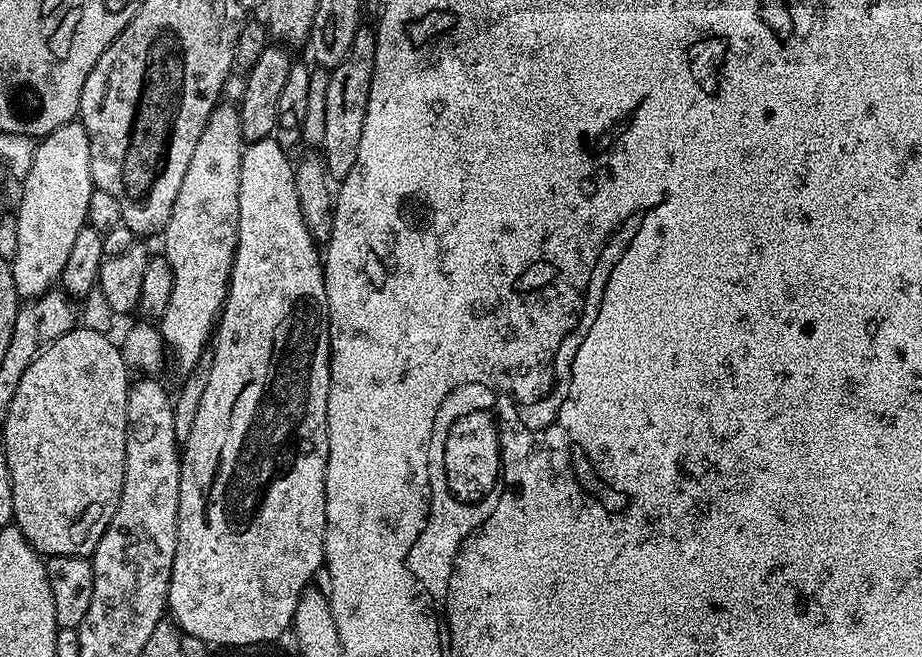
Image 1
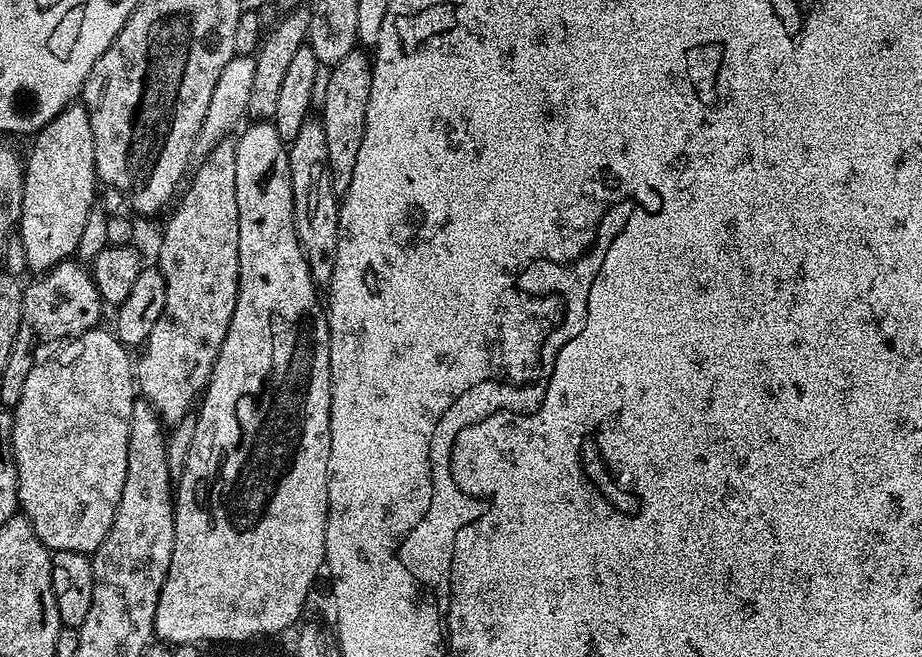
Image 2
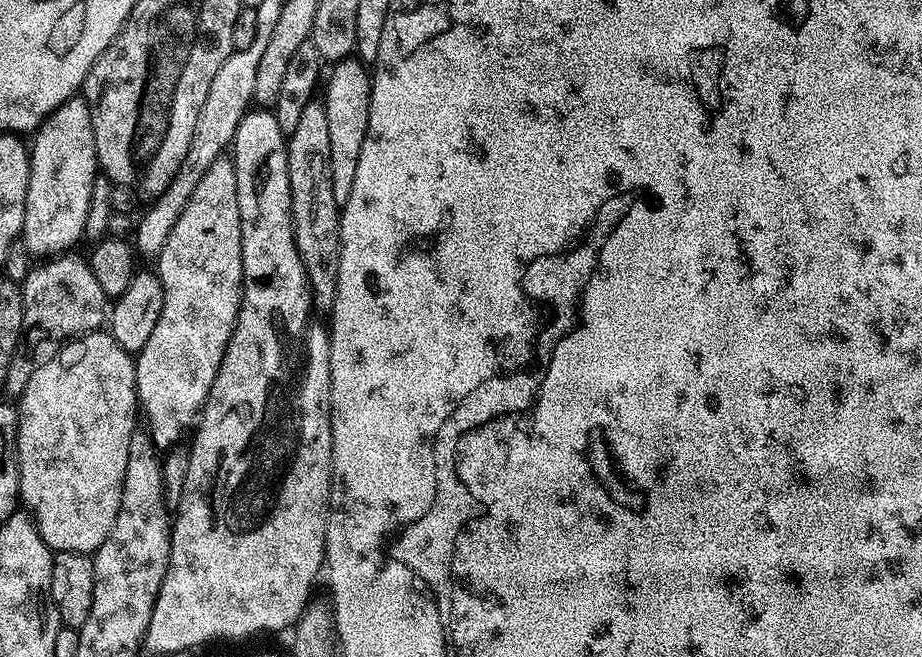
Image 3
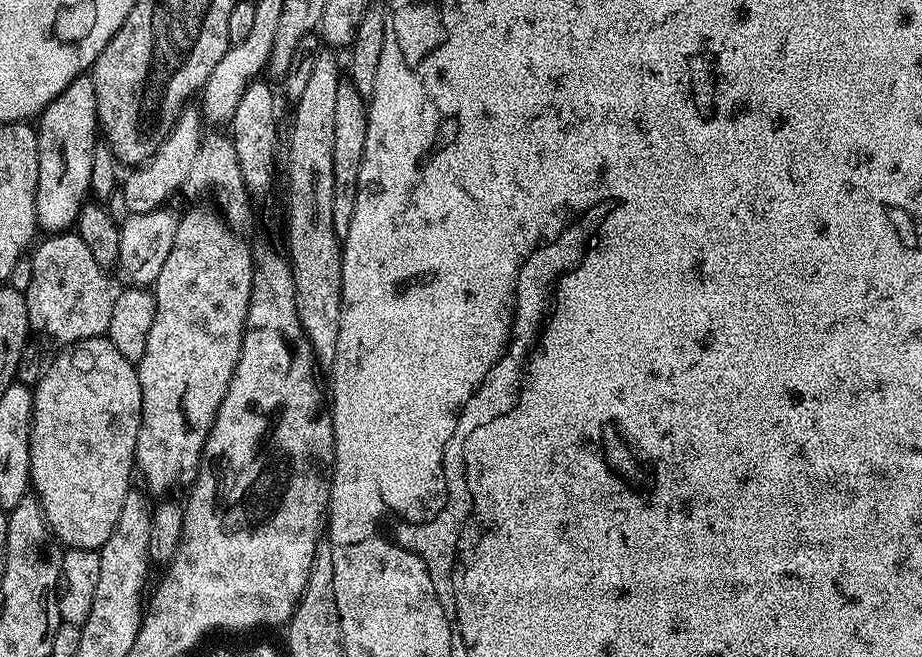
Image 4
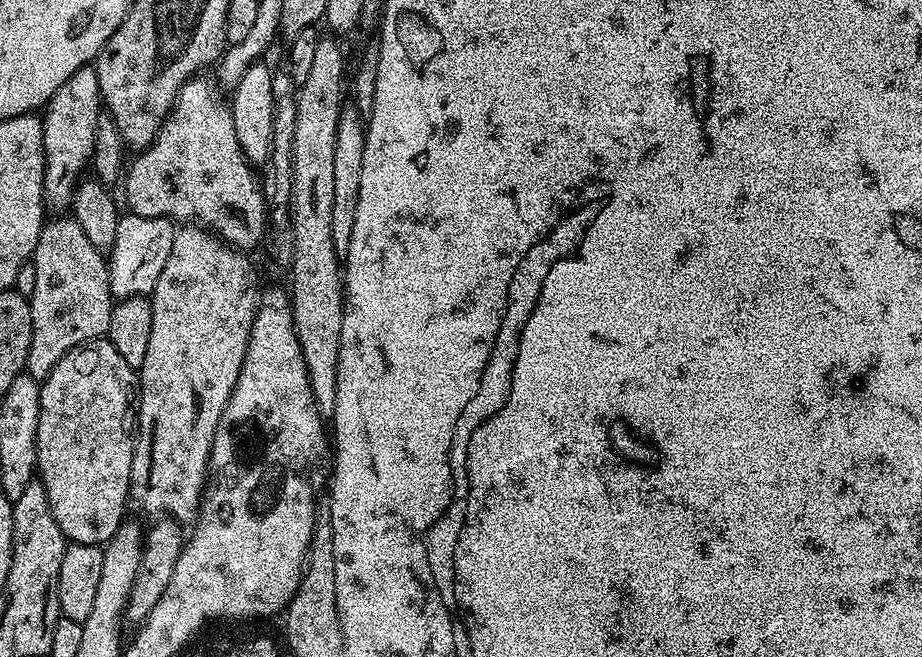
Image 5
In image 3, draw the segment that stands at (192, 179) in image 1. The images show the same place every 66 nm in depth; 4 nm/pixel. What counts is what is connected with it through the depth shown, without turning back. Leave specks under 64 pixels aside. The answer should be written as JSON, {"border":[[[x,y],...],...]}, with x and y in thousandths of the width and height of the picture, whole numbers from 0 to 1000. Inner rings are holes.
{"border":[[[246,236],[235,240],[219,265],[219,277],[210,283],[202,320],[193,326],[193,338],[176,374],[171,400],[178,464],[167,508],[145,548],[148,607],[155,638],[161,638],[158,656],[166,676],[174,685],[187,685],[217,638],[256,501],[260,455],[265,452],[256,253]]]}

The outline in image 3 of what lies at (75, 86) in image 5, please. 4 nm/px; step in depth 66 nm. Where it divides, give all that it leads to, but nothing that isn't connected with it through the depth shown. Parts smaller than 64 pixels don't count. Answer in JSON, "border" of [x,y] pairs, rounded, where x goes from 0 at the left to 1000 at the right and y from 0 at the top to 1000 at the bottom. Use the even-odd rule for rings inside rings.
{"border":[[[90,145],[78,146],[43,189],[33,219],[33,277],[28,289],[28,326],[24,368],[36,391],[55,393],[78,381],[91,359],[98,320],[98,295],[106,266],[104,218],[98,161]]]}

